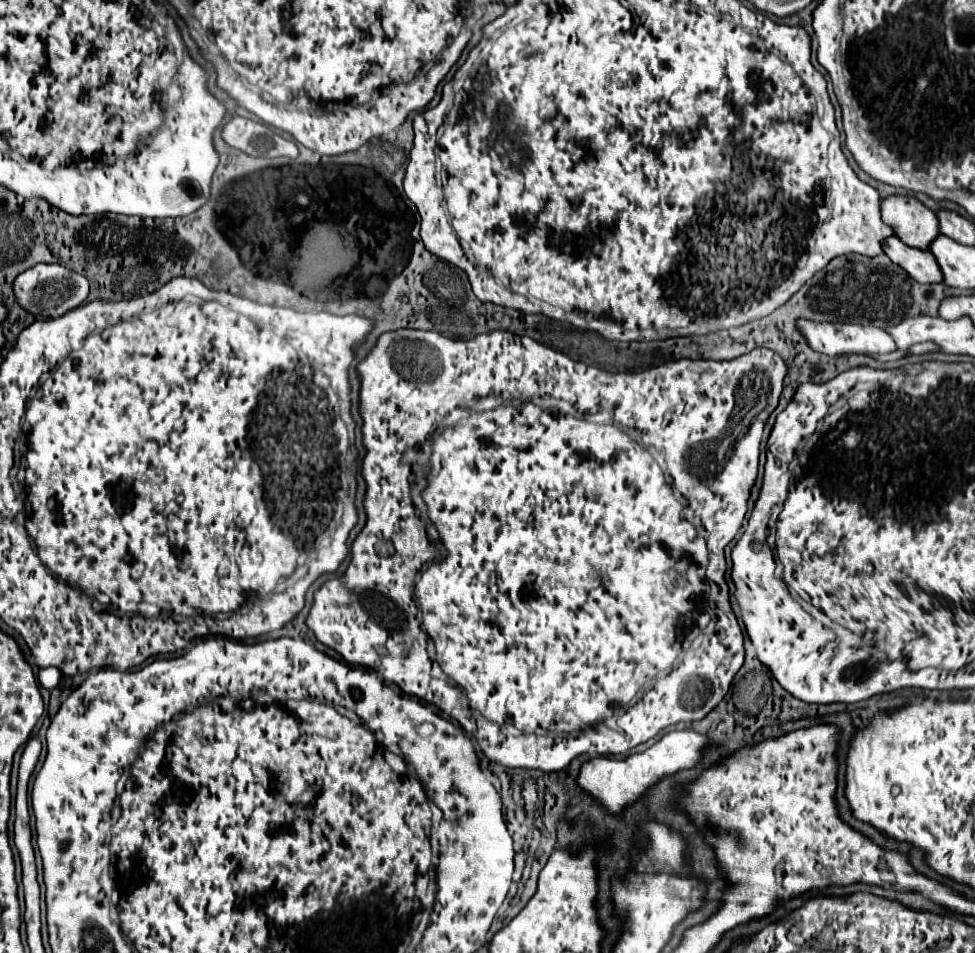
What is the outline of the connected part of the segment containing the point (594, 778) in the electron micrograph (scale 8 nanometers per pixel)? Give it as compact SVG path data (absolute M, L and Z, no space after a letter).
M675 730L675 732L665 734L649 750L645 750L641 754L633 754L633 756L629 756L625 760L593 758L593 760L585 762L577 782L579 782L579 786L583 790L597 796L609 810L619 812L623 806L637 800L659 778L663 778L667 774L675 774L677 770L683 770L683 768L691 768L697 762L699 752L705 746L705 742L707 740L703 736L699 736L697 732L693 732L693 730L679 730L679 732Z

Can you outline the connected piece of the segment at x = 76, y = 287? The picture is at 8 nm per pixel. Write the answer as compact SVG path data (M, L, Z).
M37 264L23 274L15 278L13 284L13 294L19 302L19 306L35 316L47 316L47 318L57 318L63 316L65 312L77 308L89 294L89 282L85 276L67 270L65 266L59 264Z

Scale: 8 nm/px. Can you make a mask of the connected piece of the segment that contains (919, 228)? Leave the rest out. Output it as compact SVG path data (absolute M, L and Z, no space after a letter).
M899 194L883 198L881 216L897 232L897 236L913 248L927 250L931 240L941 234L935 212L931 212L915 196Z

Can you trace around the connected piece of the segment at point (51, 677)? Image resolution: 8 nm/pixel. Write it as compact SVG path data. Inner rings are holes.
M43 668L41 672L39 672L39 682L41 682L41 686L43 688L49 688L49 690L53 690L59 682L61 682L61 670L59 668Z

